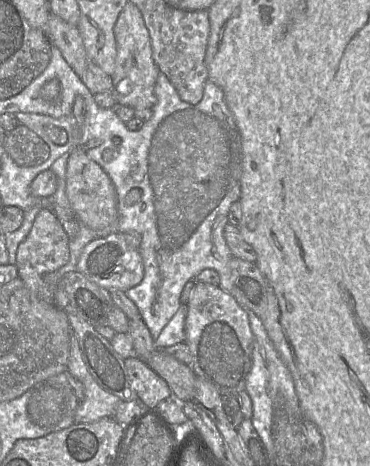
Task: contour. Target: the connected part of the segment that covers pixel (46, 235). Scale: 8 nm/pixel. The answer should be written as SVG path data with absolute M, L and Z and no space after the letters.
M43 207L32 226L32 229L17 250L16 266L19 278L39 299L53 305L54 296L44 281L44 276L55 272L69 262L69 237L51 207Z

